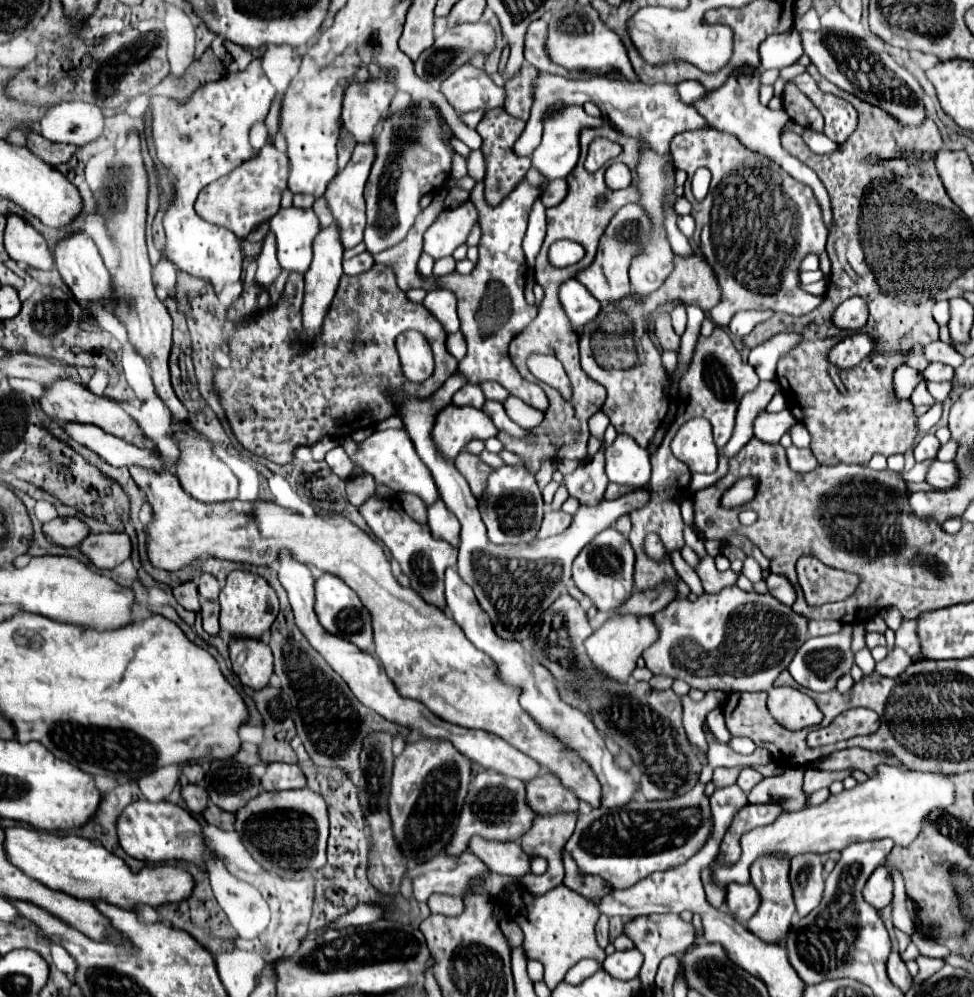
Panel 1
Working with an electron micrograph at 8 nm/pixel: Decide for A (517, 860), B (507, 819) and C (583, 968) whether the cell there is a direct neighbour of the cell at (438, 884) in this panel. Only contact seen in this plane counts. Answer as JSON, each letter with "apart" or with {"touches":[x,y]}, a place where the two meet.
{"A":{"touches":[479,858]},"B":{"touches":[455,854]},"C":"apart"}

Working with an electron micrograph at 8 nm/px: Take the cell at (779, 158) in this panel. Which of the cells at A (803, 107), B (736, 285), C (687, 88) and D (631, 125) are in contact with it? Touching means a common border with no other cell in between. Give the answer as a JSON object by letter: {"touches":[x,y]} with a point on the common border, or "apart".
{"A":{"touches":[786,113]},"B":{"touches":[773,167]},"C":{"touches":[700,100]},"D":{"touches":[702,115]}}

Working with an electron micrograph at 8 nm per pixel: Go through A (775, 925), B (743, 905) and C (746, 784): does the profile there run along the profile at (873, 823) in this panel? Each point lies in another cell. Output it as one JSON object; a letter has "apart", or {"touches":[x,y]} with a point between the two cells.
{"A":{"touches":[762,856]},"B":{"touches":[738,882]},"C":"apart"}

